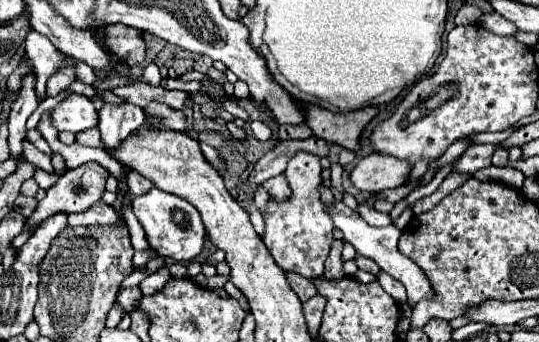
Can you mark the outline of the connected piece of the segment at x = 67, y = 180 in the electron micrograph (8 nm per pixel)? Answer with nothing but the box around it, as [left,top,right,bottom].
[25,162,109,228]

